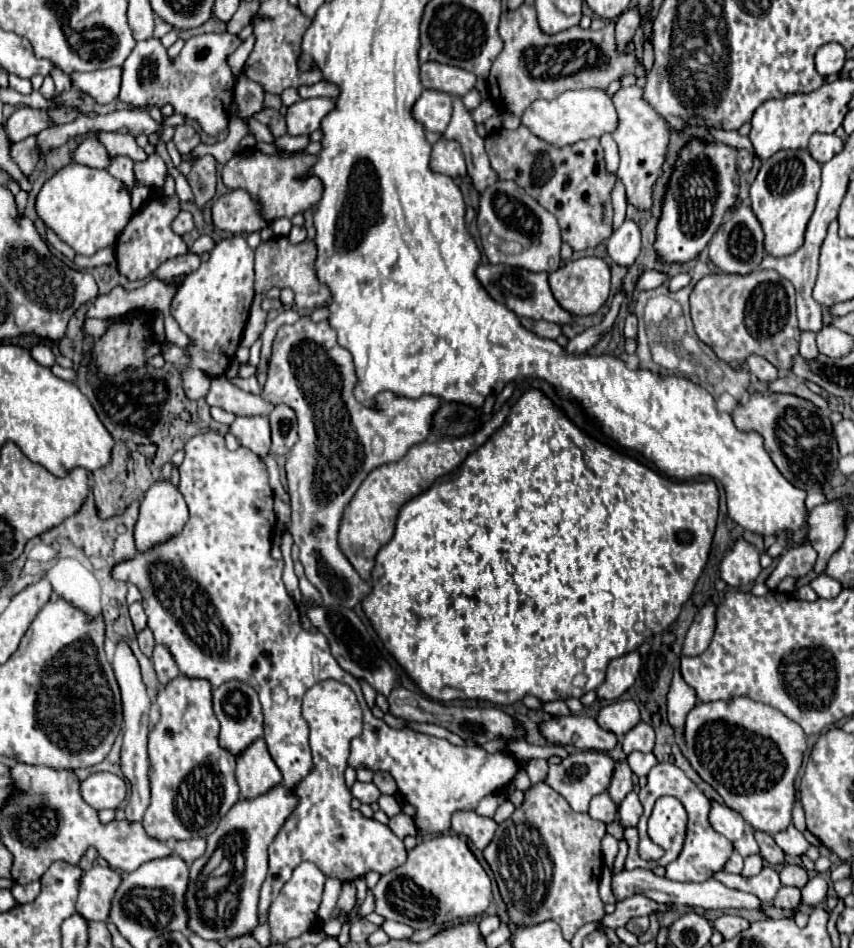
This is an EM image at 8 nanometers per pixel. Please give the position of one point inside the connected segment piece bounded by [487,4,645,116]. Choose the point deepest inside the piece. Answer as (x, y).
(532, 64)

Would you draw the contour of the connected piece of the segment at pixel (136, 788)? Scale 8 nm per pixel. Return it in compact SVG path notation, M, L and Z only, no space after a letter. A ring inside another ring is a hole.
M127 642L117 644L115 662L113 662L115 678L121 688L123 698L123 716L125 716L125 732L123 732L123 750L121 750L121 768L123 774L131 780L131 800L125 806L125 818L129 822L141 822L143 814L149 806L149 780L147 780L147 710L149 710L149 696L147 688L141 680L141 670L137 658L133 656Z

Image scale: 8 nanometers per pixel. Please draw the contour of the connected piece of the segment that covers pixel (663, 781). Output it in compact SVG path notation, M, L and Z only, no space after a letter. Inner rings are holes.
M661 762L657 766L653 766L653 770L647 774L647 786L641 788L639 792L639 798L641 798L641 804L643 804L643 816L637 824L637 830L639 835L639 856L643 860L659 860L663 856L663 850L649 838L647 834L647 818L651 816L651 810L653 810L653 804L657 798L661 796L677 796L687 814L689 814L689 824L687 824L687 838L685 838L685 846L679 854L679 858L671 864L665 866L665 878L669 880L677 880L677 882L705 882L707 878L711 878L715 872L723 870L725 862L729 860L729 854L733 852L733 844L717 834L709 822L709 810L711 810L711 800L697 788L697 784L693 780L689 780L685 776L685 772L681 768L677 768L675 764L669 764L669 762Z

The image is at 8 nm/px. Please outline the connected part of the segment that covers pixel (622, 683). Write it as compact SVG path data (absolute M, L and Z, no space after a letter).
M637 650L621 658L615 658L607 668L605 682L597 688L597 696L605 700L617 700L621 694L625 694L633 686L639 666L641 666L641 656Z

